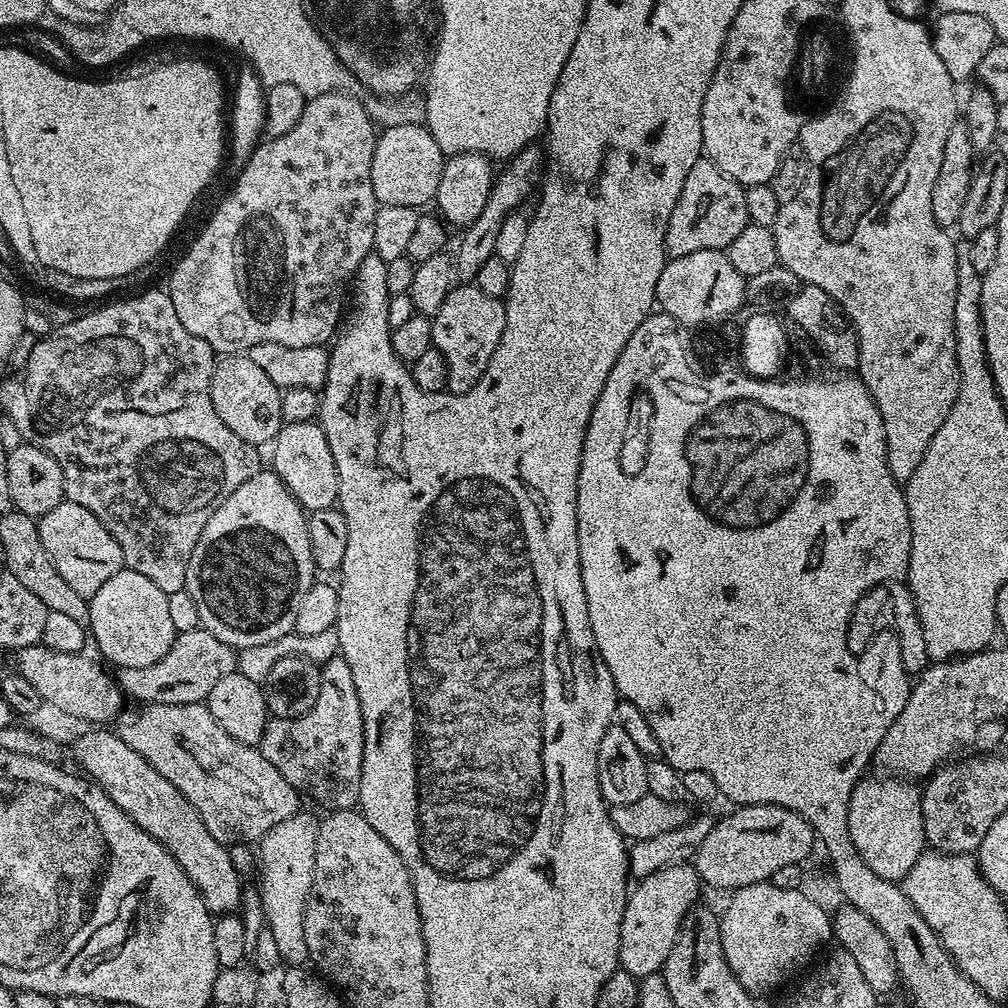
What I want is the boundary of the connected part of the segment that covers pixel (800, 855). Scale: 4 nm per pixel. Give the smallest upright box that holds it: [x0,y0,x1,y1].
[694,804,818,890]

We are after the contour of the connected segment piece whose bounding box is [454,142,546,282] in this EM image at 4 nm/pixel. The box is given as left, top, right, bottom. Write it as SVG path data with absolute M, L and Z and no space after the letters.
M533 142L528 144L517 156L513 156L511 160L503 165L504 168L499 169L498 175L492 181L492 189L490 190L490 198L486 202L486 210L482 210L482 214L478 214L478 218L463 229L460 245L454 251L454 276L460 282L475 281L478 270L482 266L482 262L486 262L486 258L496 255L496 243L498 242L498 230L502 226L502 222L508 216L513 215L517 211L516 208L528 195L533 195L534 189L542 180L542 165L546 160L546 152L543 147L539 148L539 143Z

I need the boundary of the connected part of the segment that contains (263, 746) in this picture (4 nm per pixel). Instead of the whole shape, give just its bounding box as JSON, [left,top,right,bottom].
[259,655,364,810]

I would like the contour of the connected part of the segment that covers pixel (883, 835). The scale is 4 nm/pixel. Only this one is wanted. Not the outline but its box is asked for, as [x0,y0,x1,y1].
[846,775,926,882]

